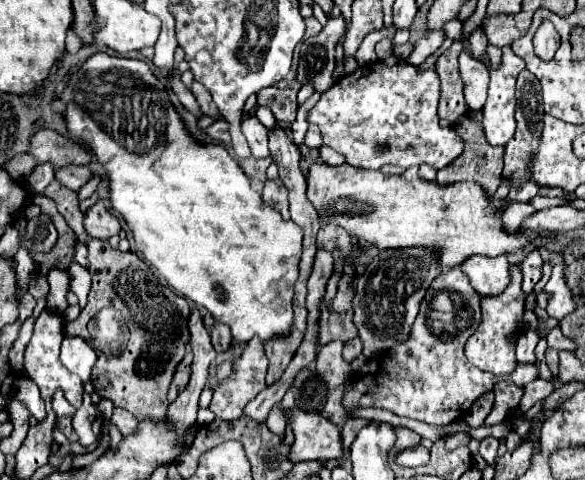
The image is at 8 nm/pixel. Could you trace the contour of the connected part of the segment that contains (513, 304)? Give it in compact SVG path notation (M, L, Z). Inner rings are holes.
M511 267L511 283L509 283L509 287L497 297L481 299L483 323L479 325L475 335L465 345L465 353L467 353L467 357L469 357L469 361L473 365L477 365L479 369L489 371L493 375L499 375L499 377L509 375L517 365L517 359L515 359L515 341L517 341L515 335L519 335L517 319L521 319L523 307L525 307L525 295L523 295L523 289L521 289L521 279L523 279L521 269Z

